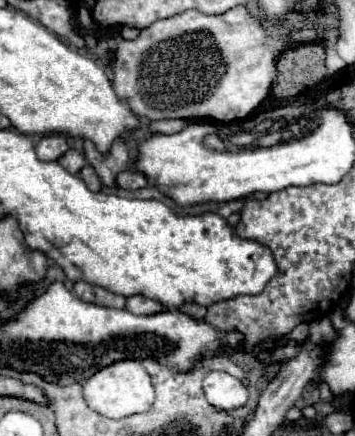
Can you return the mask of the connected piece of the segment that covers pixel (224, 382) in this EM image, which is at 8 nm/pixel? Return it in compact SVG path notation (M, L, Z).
M209 370L203 380L203 392L211 406L219 410L241 408L247 402L247 388L227 372Z

